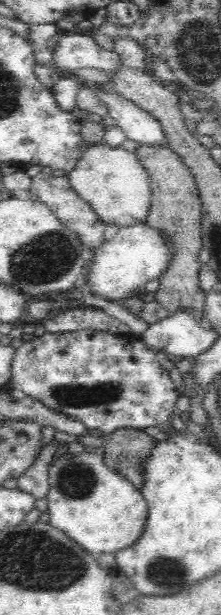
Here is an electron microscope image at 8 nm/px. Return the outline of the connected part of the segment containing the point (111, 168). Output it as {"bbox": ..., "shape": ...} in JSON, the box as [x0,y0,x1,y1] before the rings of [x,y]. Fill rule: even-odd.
{"bbox":[68,145,151,229],"shape":[[[92,145],[84,151],[82,159],[68,177],[80,199],[92,207],[104,224],[116,225],[120,229],[147,221],[151,205],[151,186],[147,172],[135,153],[130,153],[121,146]]]}

